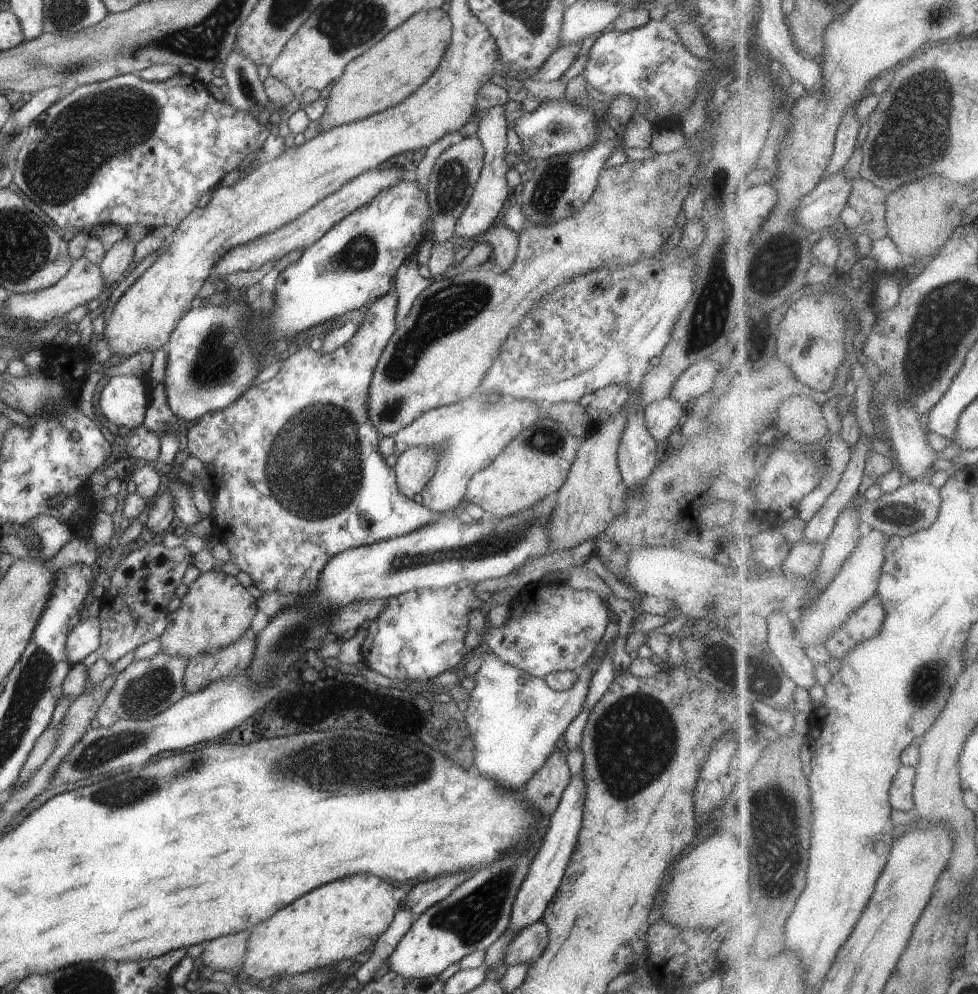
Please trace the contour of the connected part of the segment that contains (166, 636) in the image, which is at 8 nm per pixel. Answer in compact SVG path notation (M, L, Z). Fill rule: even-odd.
M222 570L206 571L187 587L188 592L182 596L181 607L167 616L166 630L159 638L160 652L189 662L198 655L213 655L222 647L241 639L250 629L257 611L257 600L235 575Z

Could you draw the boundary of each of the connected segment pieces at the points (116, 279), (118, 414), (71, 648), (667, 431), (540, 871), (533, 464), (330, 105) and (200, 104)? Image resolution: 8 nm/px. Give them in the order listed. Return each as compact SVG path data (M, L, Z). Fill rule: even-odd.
M126 235L104 253L103 261L99 267L105 278L107 294L126 277L124 272L130 270L130 264L134 263L136 244L137 242Z
M115 376L100 392L100 412L115 426L126 428L143 424L145 412L152 406L151 386L146 378Z
M98 617L82 619L67 634L67 659L71 666L82 663L101 643L101 626Z
M666 397L664 400L647 404L644 409L645 425L648 432L657 441L668 441L672 436L674 426L687 406Z
M581 773L576 777L572 775L565 792L562 793L560 802L557 804L557 809L551 816L551 821L548 823L547 831L537 856L530 863L526 878L520 885L513 900L509 927L485 950L482 966L488 968L492 975L500 974L506 968L504 957L511 940L523 928L541 920L550 899L555 892L558 892L566 865L572 856L571 852L574 852L580 828L582 828L585 798L586 787L583 781L583 774Z
M552 417L538 418L512 439L492 464L474 474L468 482L465 503L474 502L488 517L501 519L520 514L548 494L557 492L567 479L583 441Z
M445 8L420 11L391 30L363 55L351 60L330 88L325 113L318 120L322 132L400 104L434 74L450 44L452 29Z
M180 72L168 80L157 83L145 81L132 73L126 73L110 77L105 81L80 85L42 112L28 127L22 148L18 151L18 156L16 156L12 180L62 230L74 230L74 228L77 228L78 231L81 230L88 233L89 230L98 225L112 223L124 225L127 230L132 224L146 226L149 230L158 227L174 228L197 207L198 201L203 194L219 186L226 174L236 170L248 156L252 156L252 154L262 155L266 138L270 134L270 129L259 119L257 112L238 110L234 105L226 101L217 102L206 88L206 85L195 75L187 75Z

